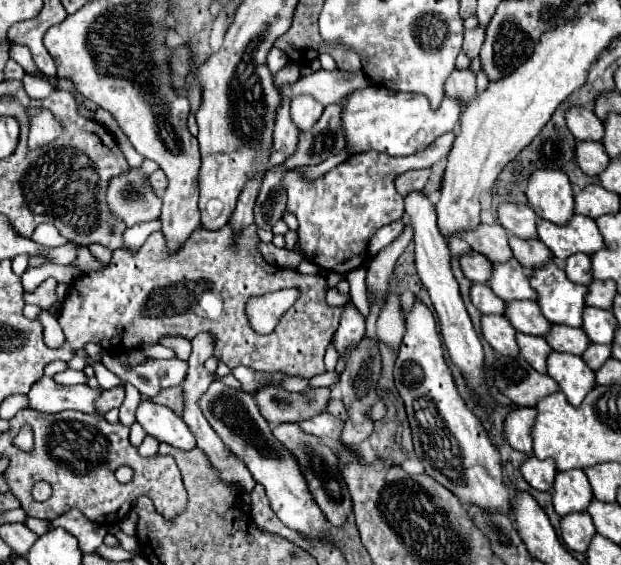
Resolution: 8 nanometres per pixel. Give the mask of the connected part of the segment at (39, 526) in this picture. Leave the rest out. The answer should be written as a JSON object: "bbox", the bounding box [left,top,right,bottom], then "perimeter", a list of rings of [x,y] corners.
{"bbox":[24,517,49,536],"perimeter":[[[28,517],[24,524],[38,536],[41,536],[48,531],[49,521],[41,520],[34,517]]]}

